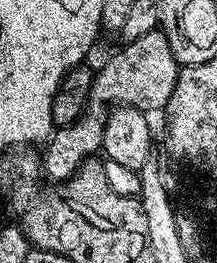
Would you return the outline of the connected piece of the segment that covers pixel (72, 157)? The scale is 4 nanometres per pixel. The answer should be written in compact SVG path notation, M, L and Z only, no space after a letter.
M161 30L140 34L140 38L125 41L123 48L101 69L95 71L92 90L88 94L86 108L67 128L54 128L49 137L50 145L40 156L40 168L51 181L67 180L87 158L93 157L102 147L104 126L116 108L138 108L147 114L153 108L165 109L172 98L172 90L178 81L180 65L174 57L172 46Z

